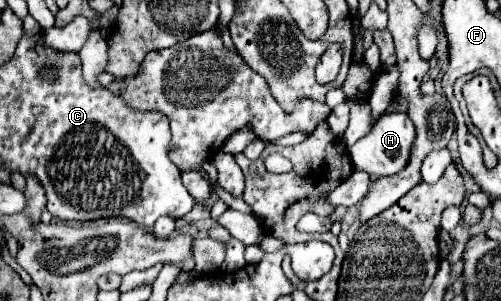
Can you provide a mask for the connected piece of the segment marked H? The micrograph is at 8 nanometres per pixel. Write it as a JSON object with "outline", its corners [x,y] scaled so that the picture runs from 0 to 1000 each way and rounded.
{"outline":[[[776,372],[776,379],[764,379],[745,412],[745,425],[737,432],[733,452],[713,465],[697,492],[697,525],[701,525],[709,565],[729,565],[745,598],[760,591],[760,585],[780,585],[808,558],[824,465],[828,465],[828,419],[816,399],[816,385],[808,372]]]}

